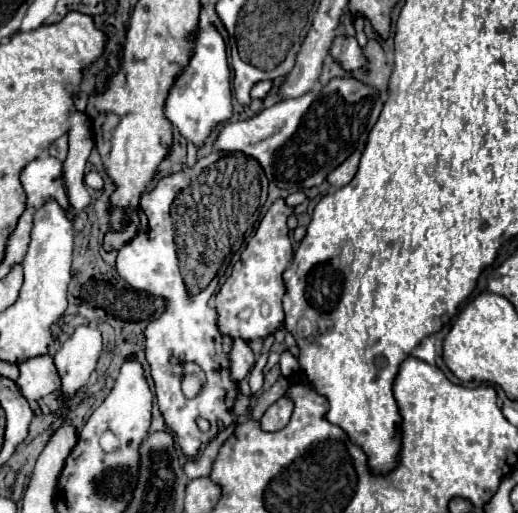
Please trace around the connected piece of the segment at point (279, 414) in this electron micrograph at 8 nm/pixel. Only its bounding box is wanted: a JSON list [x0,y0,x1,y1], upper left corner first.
[261,398,293,432]

